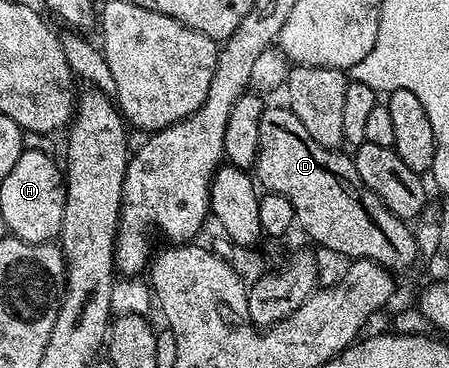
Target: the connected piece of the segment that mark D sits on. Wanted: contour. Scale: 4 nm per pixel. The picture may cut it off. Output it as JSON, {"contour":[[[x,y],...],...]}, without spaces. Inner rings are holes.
{"contour":[[[265,108],[262,123],[258,127],[258,143],[260,150],[254,166],[255,180],[267,192],[277,193],[287,199],[296,212],[295,224],[304,228],[304,233],[310,240],[317,241],[322,248],[329,249],[332,253],[341,253],[347,259],[373,261],[389,271],[408,269],[415,263],[416,257],[418,258],[416,235],[409,222],[395,217],[384,206],[382,199],[378,199],[374,191],[365,187],[356,170],[355,160],[349,154],[347,157],[340,149],[322,147],[322,143],[316,142],[310,136],[310,131],[302,127],[298,115],[294,115],[291,109]]]}

